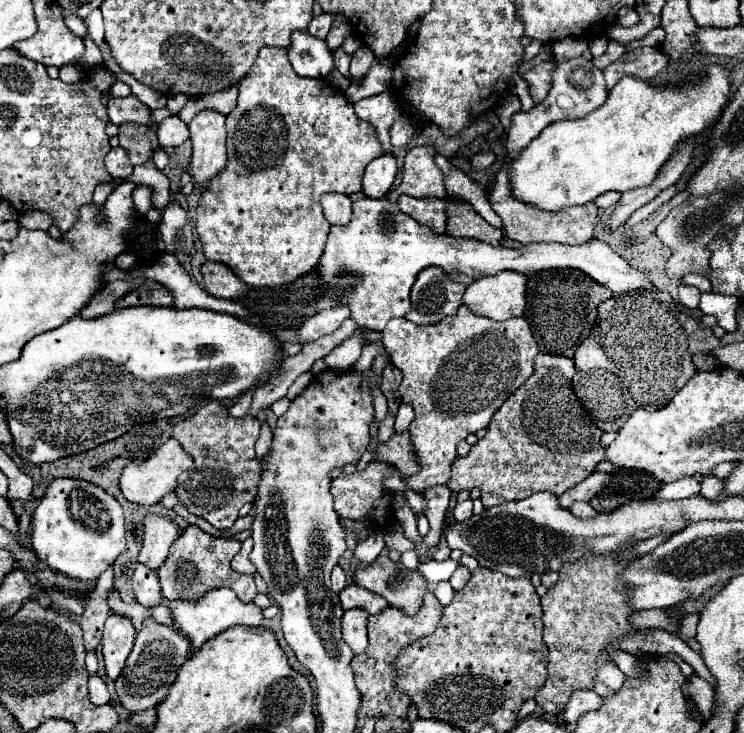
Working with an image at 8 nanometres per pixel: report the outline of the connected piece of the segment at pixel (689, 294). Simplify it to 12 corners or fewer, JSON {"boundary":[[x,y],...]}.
{"boundary":[[678,286],[678,300],[686,308],[698,308],[700,290]]}

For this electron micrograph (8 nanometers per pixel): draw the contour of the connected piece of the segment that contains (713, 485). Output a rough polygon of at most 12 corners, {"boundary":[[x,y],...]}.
{"boundary":[[706,476],[700,482],[702,496],[714,498],[724,488],[716,476]]}

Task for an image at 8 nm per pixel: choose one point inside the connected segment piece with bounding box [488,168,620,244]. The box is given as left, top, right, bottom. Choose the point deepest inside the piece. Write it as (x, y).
(576, 225)

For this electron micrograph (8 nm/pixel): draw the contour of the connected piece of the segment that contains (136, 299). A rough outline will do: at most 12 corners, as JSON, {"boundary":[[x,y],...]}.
{"boundary":[[154,280],[116,300],[116,308],[174,306],[172,292]]}

